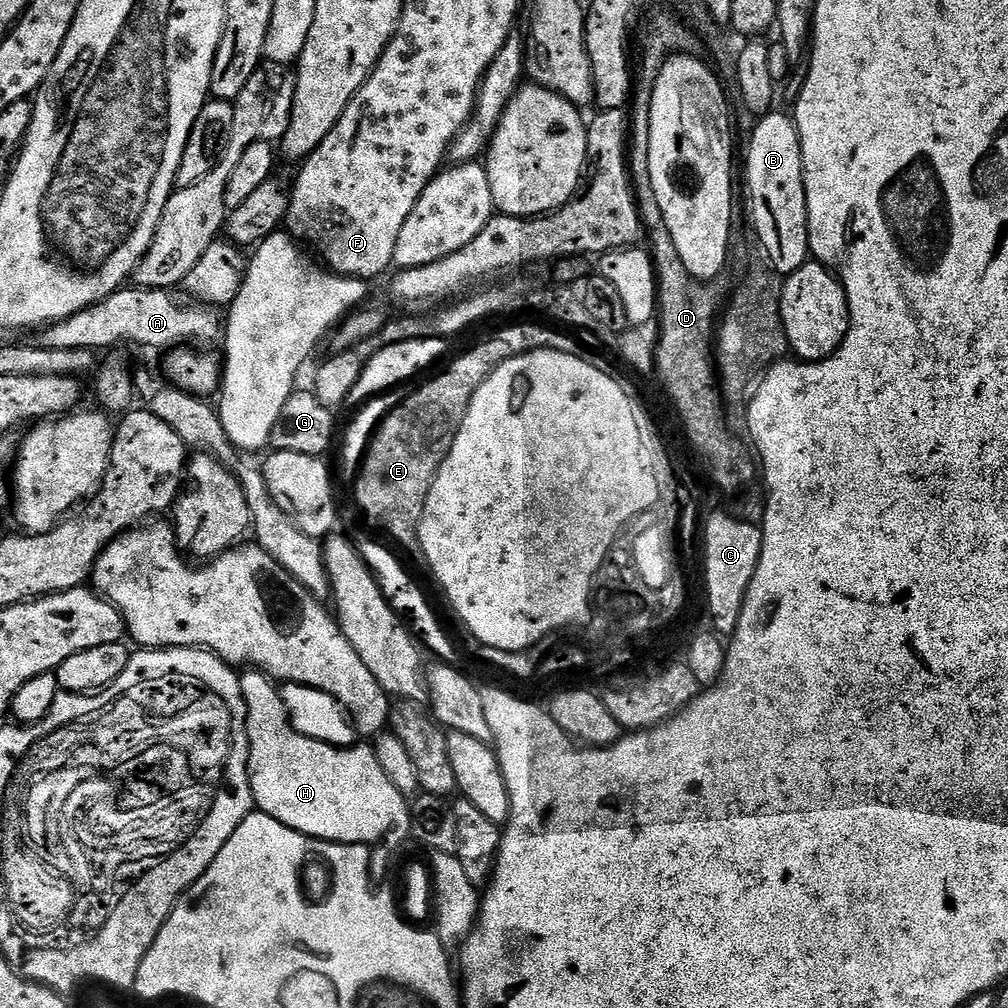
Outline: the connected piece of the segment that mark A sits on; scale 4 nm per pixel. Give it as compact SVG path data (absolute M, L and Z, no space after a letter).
M125 286L102 302L65 320L45 327L39 343L54 350L112 348L115 344L141 344L144 348L171 350L181 346L212 346L222 336L222 316L215 307L203 302L179 304L173 293L159 288Z

